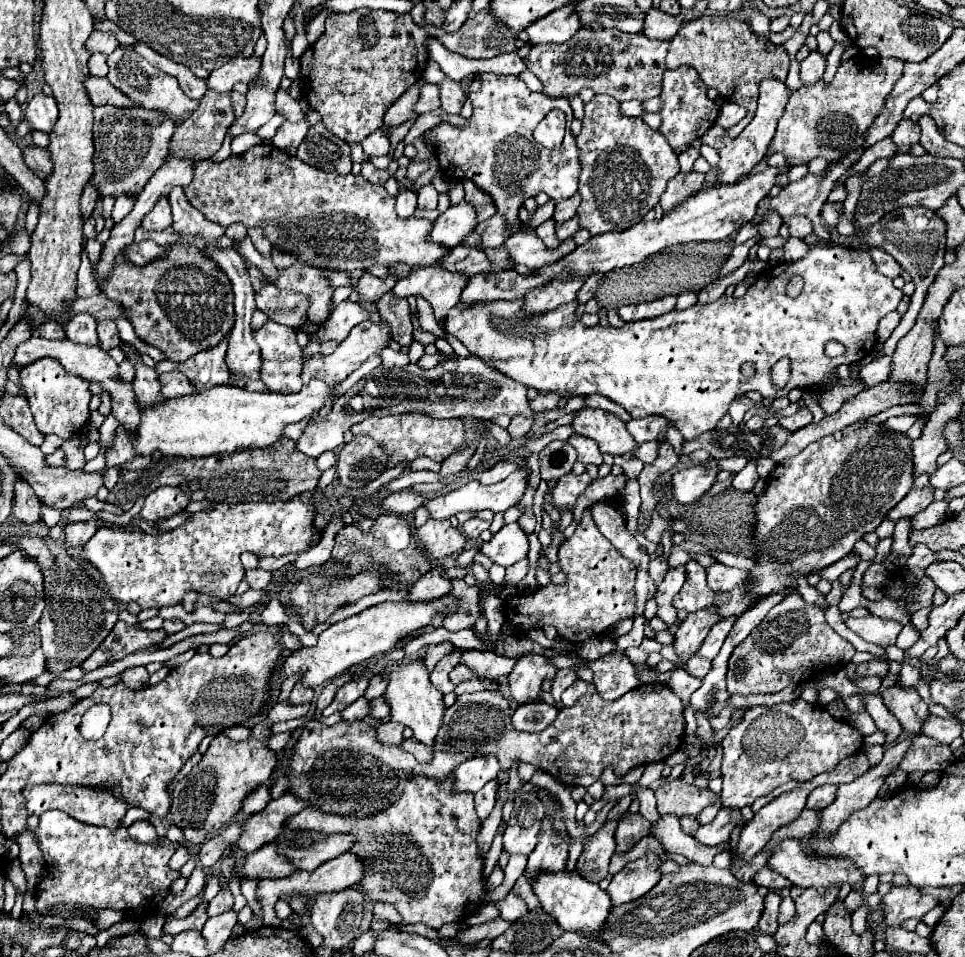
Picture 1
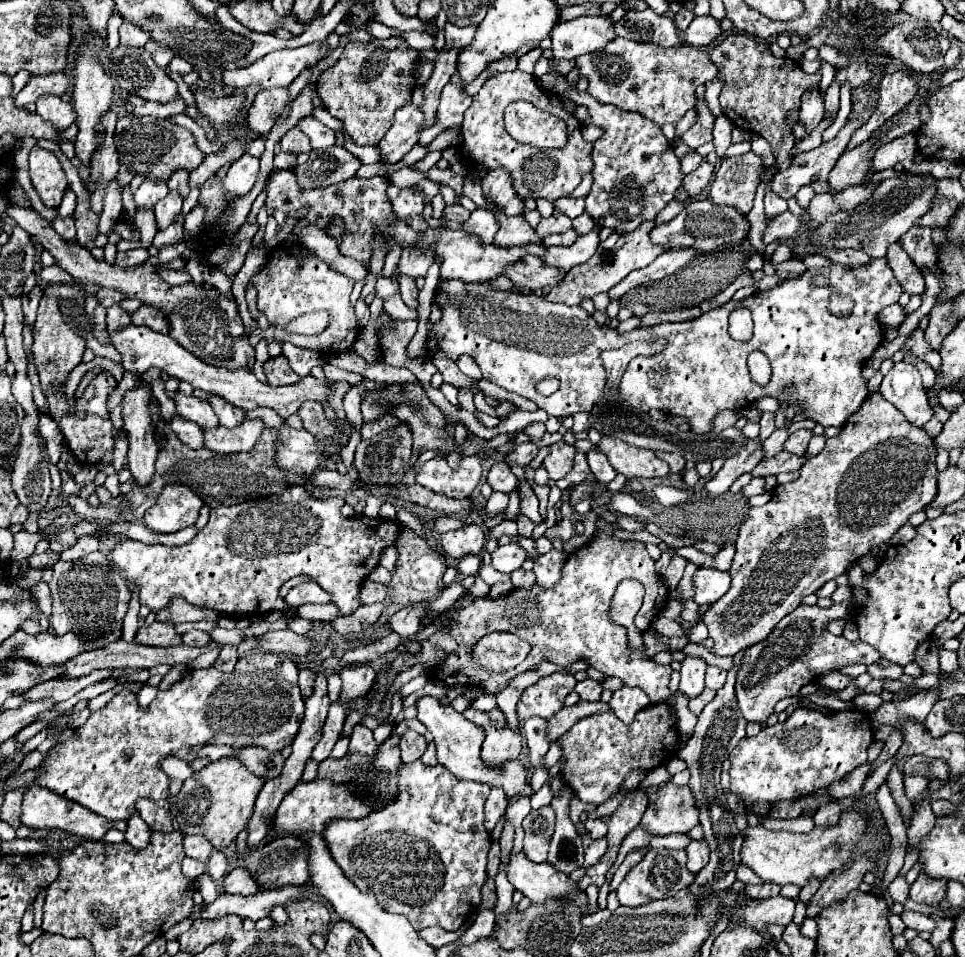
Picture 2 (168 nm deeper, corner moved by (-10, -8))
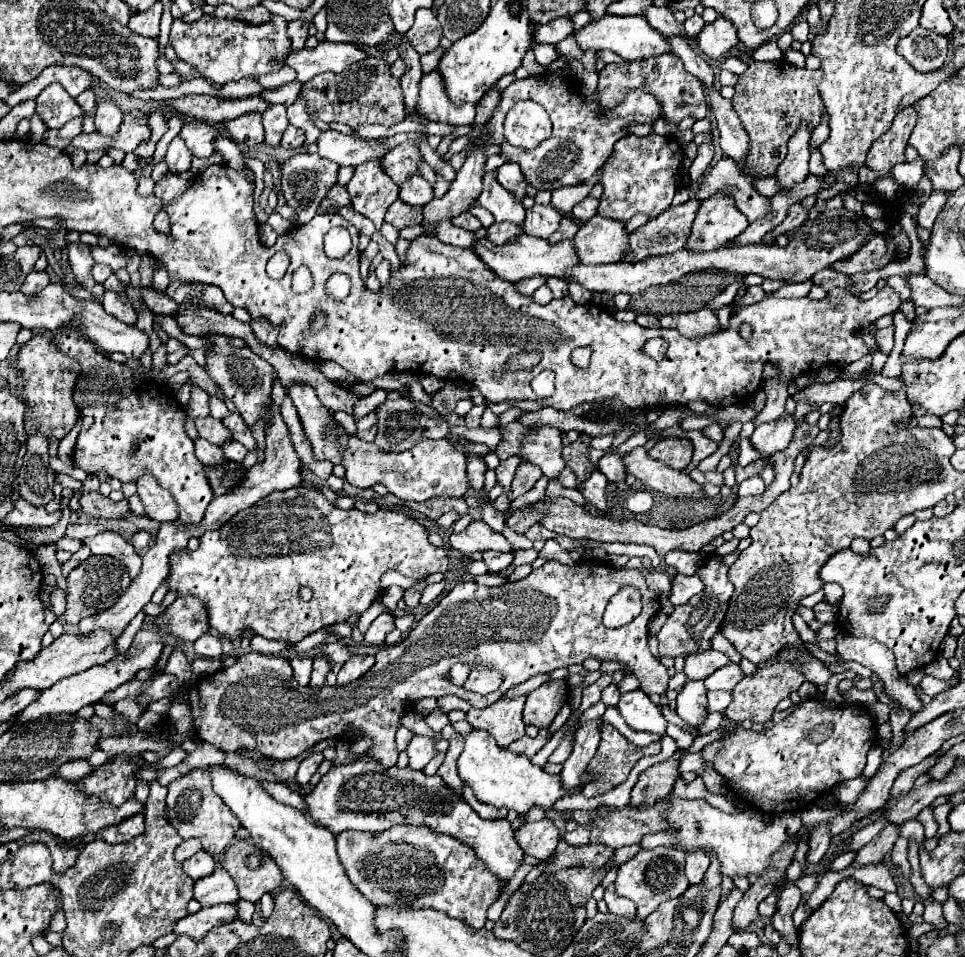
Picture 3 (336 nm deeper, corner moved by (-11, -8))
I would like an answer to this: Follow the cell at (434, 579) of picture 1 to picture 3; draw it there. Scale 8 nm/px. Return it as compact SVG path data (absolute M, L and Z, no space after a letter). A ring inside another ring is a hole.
M389 612L381 614L379 618L375 618L369 626L369 630L365 632L365 642L367 644L383 644L385 642L385 634L389 630L393 630L395 624L393 624L393 616Z

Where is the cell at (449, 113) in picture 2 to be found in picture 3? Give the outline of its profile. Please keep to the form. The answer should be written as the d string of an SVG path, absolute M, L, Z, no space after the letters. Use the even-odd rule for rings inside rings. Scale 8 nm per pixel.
M437 70L425 74L419 84L419 100L417 100L417 114L425 116L431 122L447 122L447 124L473 124L475 118L475 106L463 104L455 106L443 88L443 78Z

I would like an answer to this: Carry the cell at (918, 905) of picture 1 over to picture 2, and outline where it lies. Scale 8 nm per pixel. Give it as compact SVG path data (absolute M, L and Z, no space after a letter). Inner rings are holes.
M918 876L910 888L910 900L920 904L940 904L946 896L946 880L930 880L928 876Z

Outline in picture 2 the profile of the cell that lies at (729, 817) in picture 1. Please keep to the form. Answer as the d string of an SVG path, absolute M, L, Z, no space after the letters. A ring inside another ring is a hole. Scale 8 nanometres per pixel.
M692 840L686 848L688 854L688 868L690 872L698 872L706 866L706 860L710 860L710 846L706 840Z

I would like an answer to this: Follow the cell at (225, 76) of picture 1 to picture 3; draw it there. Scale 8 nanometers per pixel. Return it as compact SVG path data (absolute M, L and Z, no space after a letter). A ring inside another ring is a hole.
M319 42L317 48L309 50L303 48L299 52L291 52L285 60L285 66L297 70L297 80L305 84L319 72L343 72L351 64L367 58L369 54L359 50L357 44L333 44L333 42Z

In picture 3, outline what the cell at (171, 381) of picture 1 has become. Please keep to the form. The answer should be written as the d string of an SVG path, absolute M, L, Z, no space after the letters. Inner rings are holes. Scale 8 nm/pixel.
M211 416L197 418L195 426L197 426L199 436L203 436L205 440L209 440L215 446L223 446L223 444L227 444L227 440L231 440L231 432L223 426L223 422L215 420Z

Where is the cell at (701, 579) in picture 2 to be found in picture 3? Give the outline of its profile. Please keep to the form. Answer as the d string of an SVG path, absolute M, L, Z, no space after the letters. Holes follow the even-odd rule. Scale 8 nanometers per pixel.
M677 574L673 578L673 584L671 584L671 592L669 592L669 602L673 606L681 606L681 604L687 604L691 596L699 594L703 590L703 582L699 580L697 574L693 576L681 576Z

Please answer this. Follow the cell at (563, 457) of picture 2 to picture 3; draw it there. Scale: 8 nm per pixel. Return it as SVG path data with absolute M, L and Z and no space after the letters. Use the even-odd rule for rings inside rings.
M511 422L501 428L501 442L495 452L499 460L509 456L519 456L525 462L539 466L547 478L557 478L565 464L561 458L563 442L561 432L553 426L521 426L521 422Z

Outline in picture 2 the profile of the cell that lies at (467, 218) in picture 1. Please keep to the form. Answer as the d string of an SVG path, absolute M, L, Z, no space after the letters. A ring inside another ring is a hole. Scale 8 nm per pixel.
M476 208L470 214L470 218L466 222L462 222L462 230L466 230L466 234L478 236L482 240L482 244L490 244L498 230L498 222L496 222L496 216L492 214L492 210Z

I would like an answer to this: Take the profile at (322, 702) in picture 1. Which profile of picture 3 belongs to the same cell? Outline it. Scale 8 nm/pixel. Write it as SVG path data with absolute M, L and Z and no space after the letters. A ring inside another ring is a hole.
M309 754L303 762L301 762L301 766L299 766L299 770L297 770L297 782L299 784L309 784L309 780L311 780L311 776L317 772L317 768L319 768L319 764L323 762L323 754Z

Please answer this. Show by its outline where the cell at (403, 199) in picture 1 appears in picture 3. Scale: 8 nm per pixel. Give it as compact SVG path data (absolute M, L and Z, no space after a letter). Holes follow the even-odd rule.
M415 172L399 186L399 198L409 206L425 206L433 200L433 186L419 172Z

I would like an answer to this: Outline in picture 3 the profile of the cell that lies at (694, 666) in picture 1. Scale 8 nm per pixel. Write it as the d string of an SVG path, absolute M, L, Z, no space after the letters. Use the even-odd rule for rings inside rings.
M727 664L713 672L709 678L705 678L705 688L707 690L733 690L739 680L743 680L745 674L739 668L739 664Z

